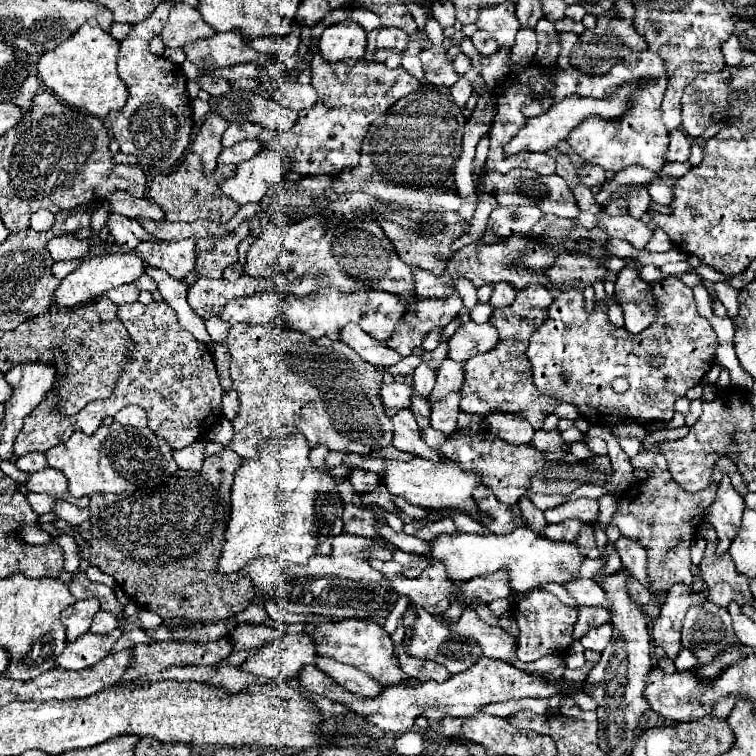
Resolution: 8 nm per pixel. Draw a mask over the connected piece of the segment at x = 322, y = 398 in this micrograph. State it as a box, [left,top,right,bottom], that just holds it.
[227,324,391,458]

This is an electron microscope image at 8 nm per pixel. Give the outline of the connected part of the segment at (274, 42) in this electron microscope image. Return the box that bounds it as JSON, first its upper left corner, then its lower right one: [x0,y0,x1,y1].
[247,30,301,56]

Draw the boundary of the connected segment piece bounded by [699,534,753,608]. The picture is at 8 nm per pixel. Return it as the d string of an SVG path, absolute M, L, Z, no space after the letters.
M713 534L707 538L707 548L699 564L699 570L701 570L703 580L709 586L707 596L705 596L707 602L713 602L715 606L721 606L721 608L727 608L731 602L737 602L739 606L753 604L749 582L735 570L731 556L715 554Z

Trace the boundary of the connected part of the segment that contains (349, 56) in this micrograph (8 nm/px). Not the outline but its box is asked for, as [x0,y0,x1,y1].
[319,26,367,66]

